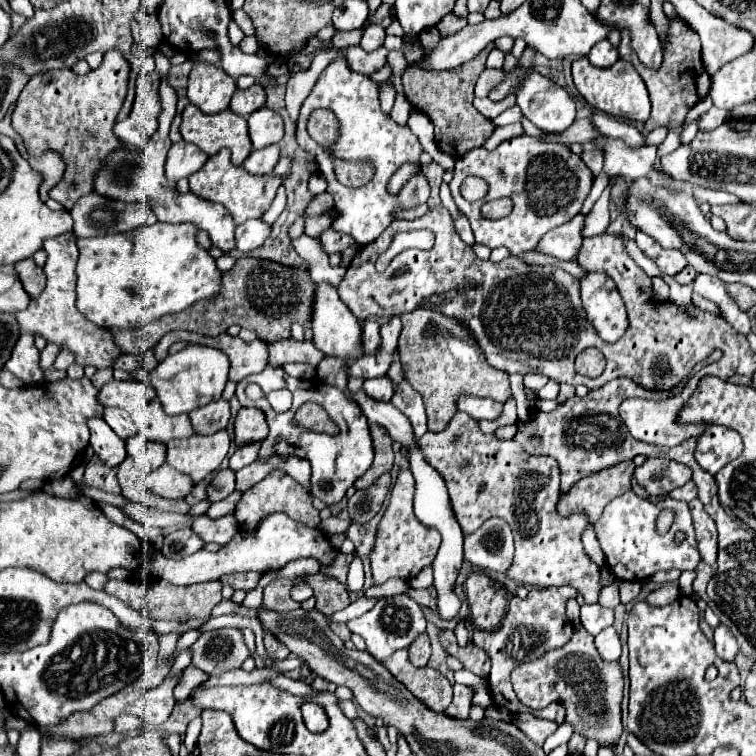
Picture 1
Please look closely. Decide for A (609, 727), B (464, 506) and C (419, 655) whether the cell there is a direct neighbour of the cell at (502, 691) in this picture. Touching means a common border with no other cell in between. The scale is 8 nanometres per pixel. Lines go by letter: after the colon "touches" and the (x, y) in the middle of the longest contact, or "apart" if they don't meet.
A: touches (525, 662)
B: touches (542, 587)
C: apart

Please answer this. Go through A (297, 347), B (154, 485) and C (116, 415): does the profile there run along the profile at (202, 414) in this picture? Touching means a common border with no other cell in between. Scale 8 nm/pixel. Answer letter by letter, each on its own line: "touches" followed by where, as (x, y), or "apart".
A: apart
B: apart
C: apart

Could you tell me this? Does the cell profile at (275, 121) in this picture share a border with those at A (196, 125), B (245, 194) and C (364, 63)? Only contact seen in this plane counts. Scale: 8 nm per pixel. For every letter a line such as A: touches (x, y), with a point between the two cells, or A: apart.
A: touches (248, 134)
B: apart
C: apart

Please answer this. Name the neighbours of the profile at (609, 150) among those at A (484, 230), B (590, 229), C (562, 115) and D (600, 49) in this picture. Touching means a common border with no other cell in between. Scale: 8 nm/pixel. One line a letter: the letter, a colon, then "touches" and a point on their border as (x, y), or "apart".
A: touches (587, 196)
B: touches (597, 200)
C: apart
D: apart

